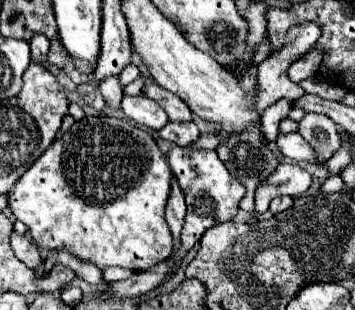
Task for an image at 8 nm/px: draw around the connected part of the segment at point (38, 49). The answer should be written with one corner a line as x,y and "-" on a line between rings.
37,32
37,34
33,34
33,36
31,36
29,44
31,44
33,60
41,64
41,62
43,62
43,58
47,56
47,50
49,50
49,40
47,40
47,36
45,36
45,34
41,34
41,32

